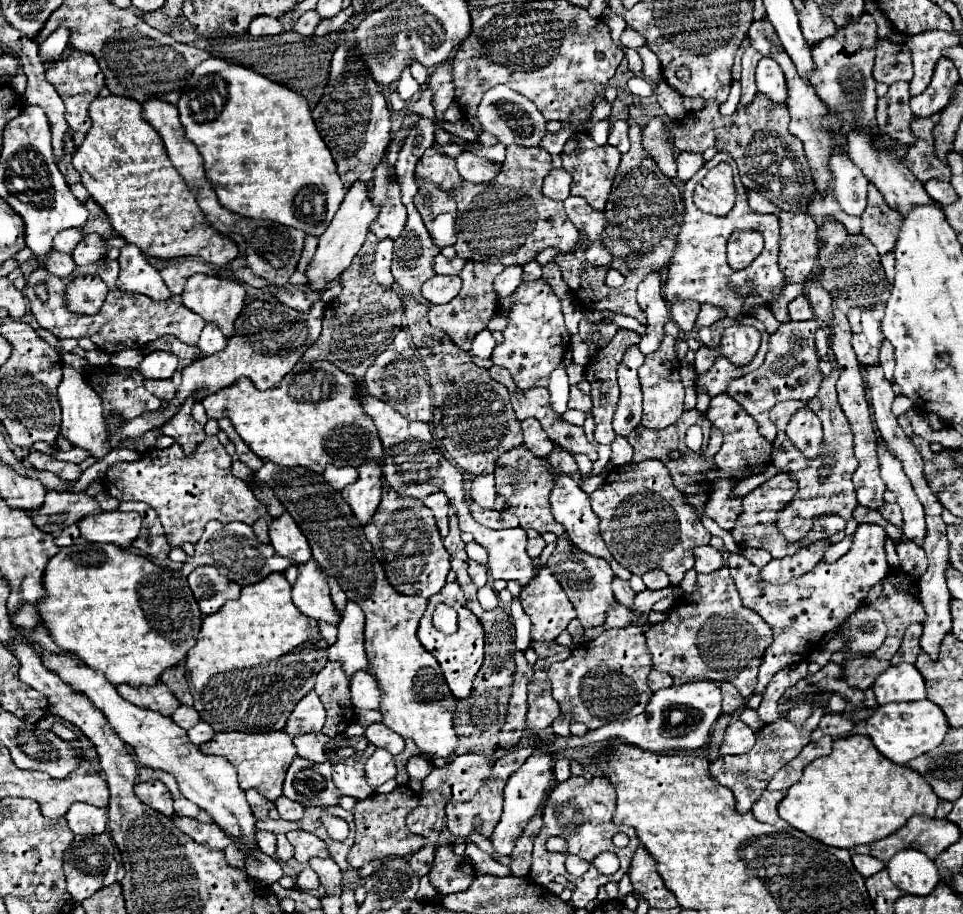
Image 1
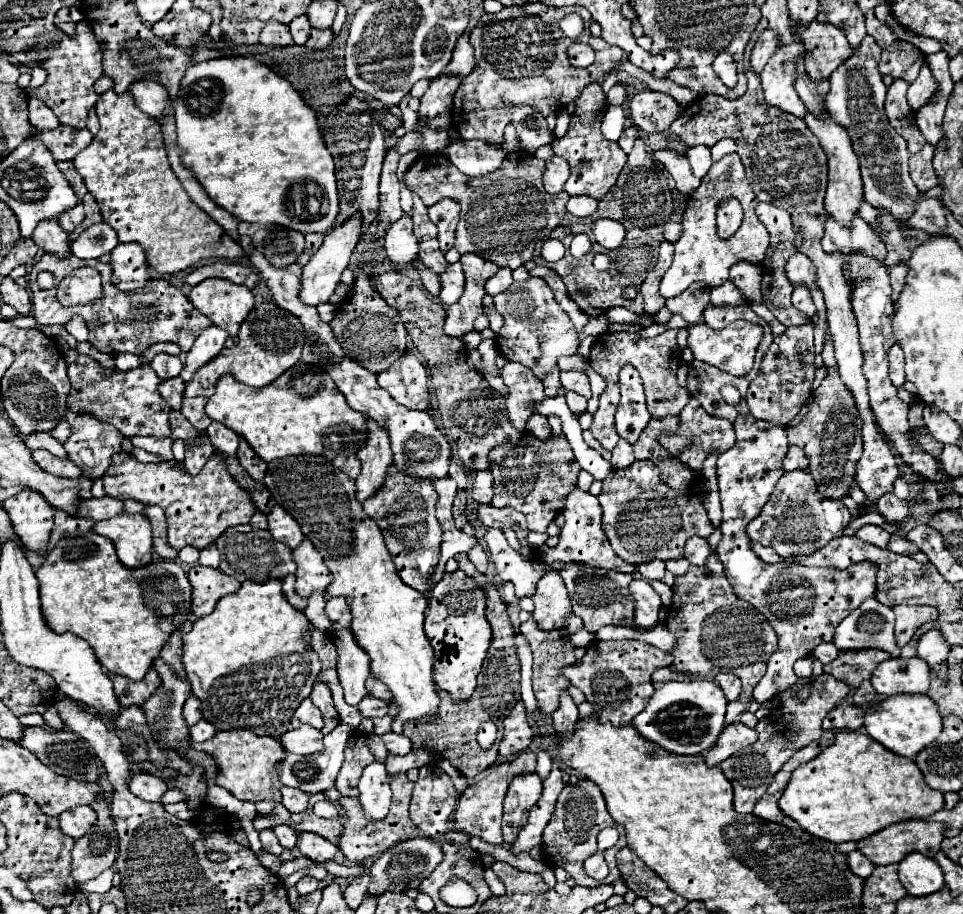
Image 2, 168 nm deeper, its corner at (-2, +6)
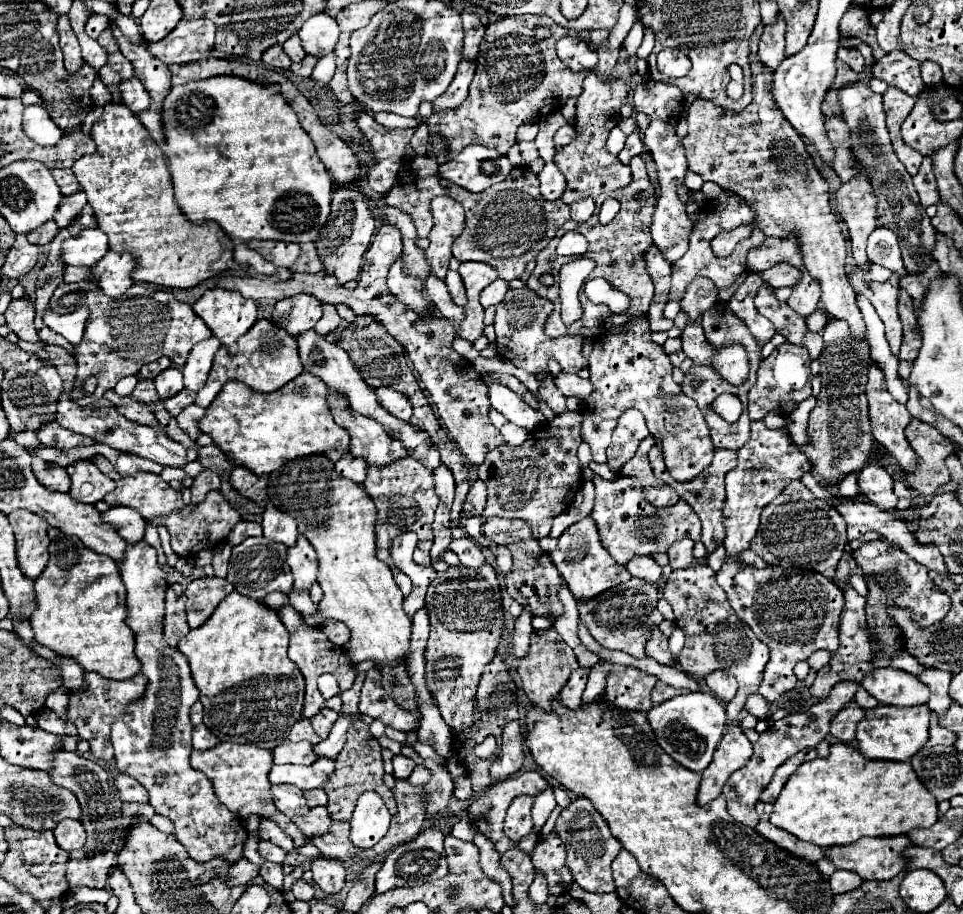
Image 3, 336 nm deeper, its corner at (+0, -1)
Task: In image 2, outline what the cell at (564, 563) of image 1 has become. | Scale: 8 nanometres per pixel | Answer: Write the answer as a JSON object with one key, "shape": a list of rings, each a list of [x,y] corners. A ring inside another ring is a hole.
{"shape":[[[566,562],[560,568],[560,576],[564,578],[564,584],[568,588],[570,600],[572,600],[572,612],[584,620],[584,628],[594,634],[600,626],[616,624],[620,626],[624,618],[634,618],[634,602],[628,592],[628,584],[632,580],[632,574],[620,574],[616,570],[606,570],[582,562]]]}

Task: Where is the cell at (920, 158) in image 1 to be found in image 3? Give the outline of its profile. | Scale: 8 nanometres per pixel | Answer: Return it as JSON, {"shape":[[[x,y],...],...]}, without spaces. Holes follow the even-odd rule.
{"shape":[[[926,157],[922,161],[922,167],[918,171],[918,175],[914,177],[914,189],[916,193],[920,195],[920,203],[924,207],[928,205],[936,205],[940,201],[940,195],[938,195],[938,187],[936,187],[936,177],[932,173],[932,159]]]}

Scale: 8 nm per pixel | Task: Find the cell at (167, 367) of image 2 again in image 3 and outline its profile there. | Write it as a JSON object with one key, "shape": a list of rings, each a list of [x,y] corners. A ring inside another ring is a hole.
{"shape":[[[170,367],[166,371],[162,371],[162,375],[158,375],[158,379],[154,379],[156,391],[160,395],[160,399],[168,399],[174,397],[176,393],[180,393],[184,389],[184,381],[182,381],[182,373],[178,367]]]}

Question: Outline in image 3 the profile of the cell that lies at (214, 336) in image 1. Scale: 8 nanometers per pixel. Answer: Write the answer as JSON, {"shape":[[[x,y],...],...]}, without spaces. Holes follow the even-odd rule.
{"shape":[[[210,337],[202,343],[196,343],[188,355],[188,361],[184,363],[184,385],[190,389],[190,391],[200,391],[206,383],[206,377],[208,377],[208,371],[212,367],[212,359],[214,359],[214,353],[220,349],[220,341]]]}

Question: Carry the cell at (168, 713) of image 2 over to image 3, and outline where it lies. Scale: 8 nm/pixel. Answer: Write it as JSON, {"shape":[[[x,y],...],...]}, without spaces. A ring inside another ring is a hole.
{"shape":[[[144,541],[128,545],[126,559],[120,565],[120,575],[126,585],[128,617],[126,623],[136,635],[136,657],[142,673],[148,679],[144,695],[126,705],[126,711],[112,723],[114,759],[122,773],[132,775],[148,791],[148,803],[154,811],[174,823],[174,837],[186,847],[194,861],[210,861],[222,857],[234,865],[244,857],[248,833],[242,819],[226,805],[218,803],[210,781],[200,771],[190,767],[192,753],[192,723],[190,707],[198,701],[198,687],[192,679],[188,659],[164,641],[164,595],[166,573],[158,567],[156,551]]]}

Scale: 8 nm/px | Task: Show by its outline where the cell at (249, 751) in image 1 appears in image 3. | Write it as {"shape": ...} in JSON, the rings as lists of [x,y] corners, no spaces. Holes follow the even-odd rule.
{"shape":[[[220,743],[218,747],[212,747],[208,751],[192,751],[190,763],[196,771],[202,771],[214,785],[216,797],[220,803],[224,803],[234,815],[248,817],[248,815],[266,815],[274,819],[294,841],[294,847],[302,847],[308,843],[306,835],[282,813],[276,811],[272,799],[270,799],[270,781],[268,773],[272,767],[272,755],[266,749],[260,749],[256,745],[238,745],[238,743]]]}

